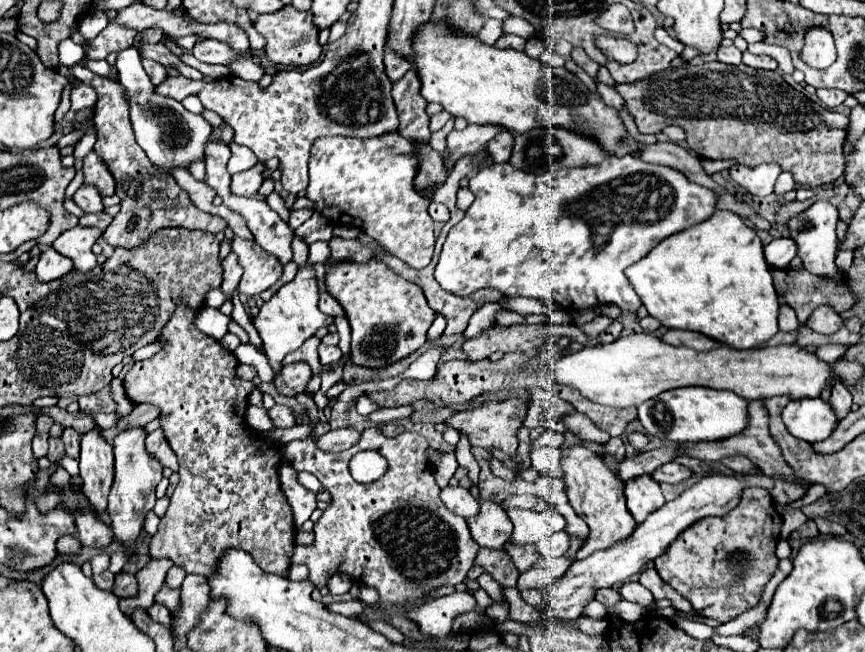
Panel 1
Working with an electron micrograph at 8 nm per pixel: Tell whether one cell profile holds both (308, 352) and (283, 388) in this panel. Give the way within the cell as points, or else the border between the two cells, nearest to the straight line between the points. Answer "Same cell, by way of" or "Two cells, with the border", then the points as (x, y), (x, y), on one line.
Two cells, with the border (282, 366), (290, 365), (296, 362), (307, 362), (308, 366), (311, 366), (311, 369), (313, 370), (314, 374)

